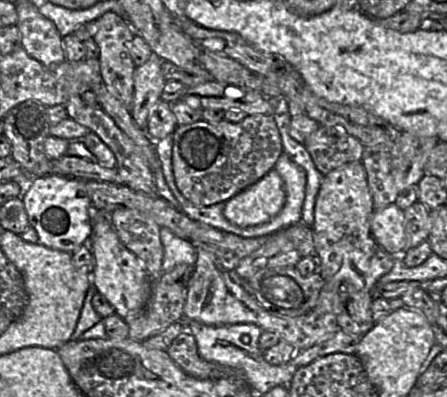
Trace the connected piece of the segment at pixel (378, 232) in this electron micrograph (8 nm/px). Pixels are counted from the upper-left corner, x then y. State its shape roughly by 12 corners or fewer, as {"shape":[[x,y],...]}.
{"shape":[[396,203],[374,211],[370,229],[388,253],[407,244],[405,214]]}

